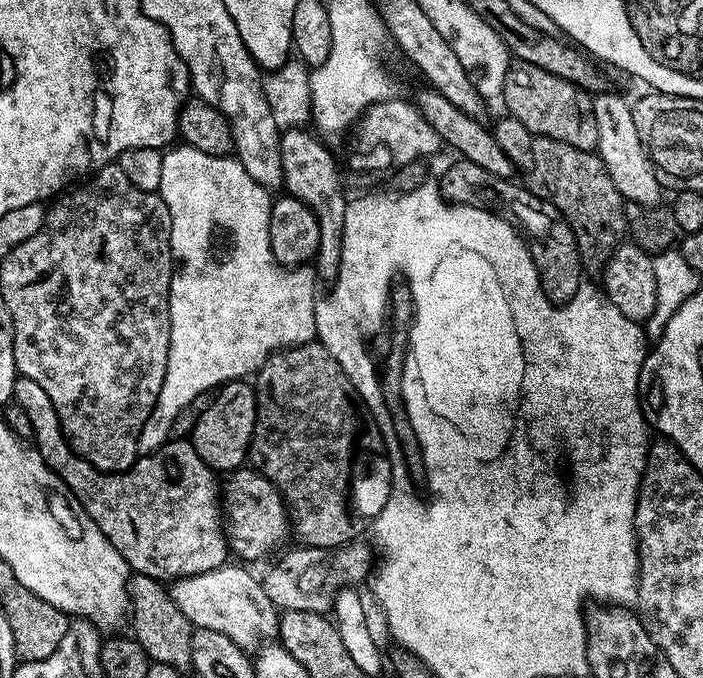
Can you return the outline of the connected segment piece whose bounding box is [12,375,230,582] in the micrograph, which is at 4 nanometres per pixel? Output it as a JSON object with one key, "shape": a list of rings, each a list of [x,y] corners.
{"shape":[[[17,375],[12,400],[18,406],[26,406],[30,426],[34,426],[34,447],[46,466],[54,470],[58,478],[62,478],[64,485],[74,494],[74,498],[78,498],[98,530],[106,534],[114,550],[122,554],[133,573],[161,582],[175,582],[182,576],[202,574],[223,568],[229,563],[228,537],[222,527],[222,484],[214,469],[202,462],[191,439],[169,439],[158,452],[141,455],[127,472],[101,472],[68,444],[60,425],[58,410],[54,410],[54,402],[50,402],[50,394],[46,394],[46,390],[42,390],[34,378]]]}

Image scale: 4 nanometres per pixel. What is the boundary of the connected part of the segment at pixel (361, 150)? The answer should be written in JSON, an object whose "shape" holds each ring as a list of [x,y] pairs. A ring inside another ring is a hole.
{"shape":[[[393,98],[390,100],[383,100],[377,104],[371,104],[367,110],[365,110],[364,115],[360,117],[358,123],[355,125],[354,131],[356,131],[356,137],[352,140],[352,153],[348,156],[348,164],[352,168],[357,168],[358,171],[364,172],[380,172],[383,168],[388,168],[395,170],[400,164],[405,164],[411,160],[419,161],[421,158],[428,158],[424,156],[432,156],[435,154],[439,148],[442,148],[442,141],[440,135],[434,130],[434,126],[430,126],[430,122],[426,122],[426,118],[422,118],[419,108],[416,107],[415,103],[409,102],[408,104],[404,100],[399,100],[399,98]]]}

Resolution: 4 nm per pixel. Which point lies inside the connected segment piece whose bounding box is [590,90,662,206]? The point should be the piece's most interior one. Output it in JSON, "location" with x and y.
{"location":[619,148]}

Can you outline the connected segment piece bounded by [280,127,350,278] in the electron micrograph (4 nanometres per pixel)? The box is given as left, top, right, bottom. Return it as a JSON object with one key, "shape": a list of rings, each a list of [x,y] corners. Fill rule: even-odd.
{"shape":[[[303,127],[281,131],[280,153],[282,154],[282,174],[287,195],[298,198],[314,210],[318,218],[318,250],[314,257],[314,268],[321,277],[335,277],[340,265],[342,250],[342,226],[346,220],[346,206],[349,197],[344,197],[344,188],[340,185],[340,172],[336,169],[336,160],[332,152],[320,140],[315,140]]]}

